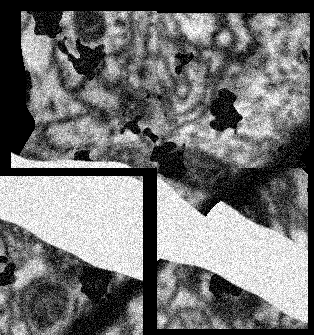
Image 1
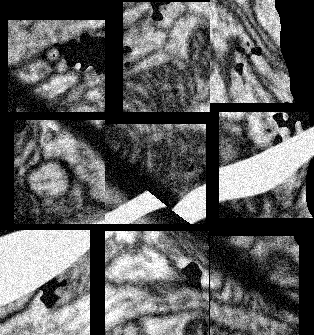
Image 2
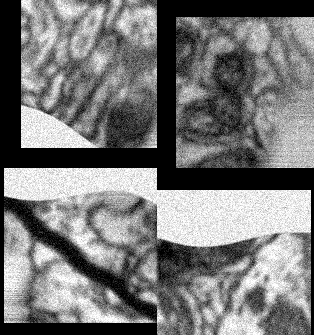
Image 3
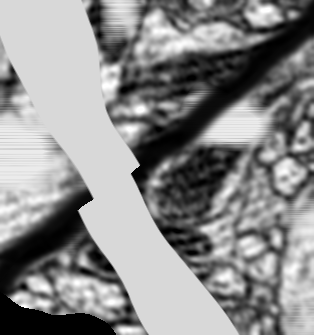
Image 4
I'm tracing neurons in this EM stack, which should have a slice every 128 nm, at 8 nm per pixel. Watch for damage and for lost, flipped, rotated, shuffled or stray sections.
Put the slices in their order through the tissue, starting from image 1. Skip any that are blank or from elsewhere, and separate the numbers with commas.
1, 3, 2, 4

